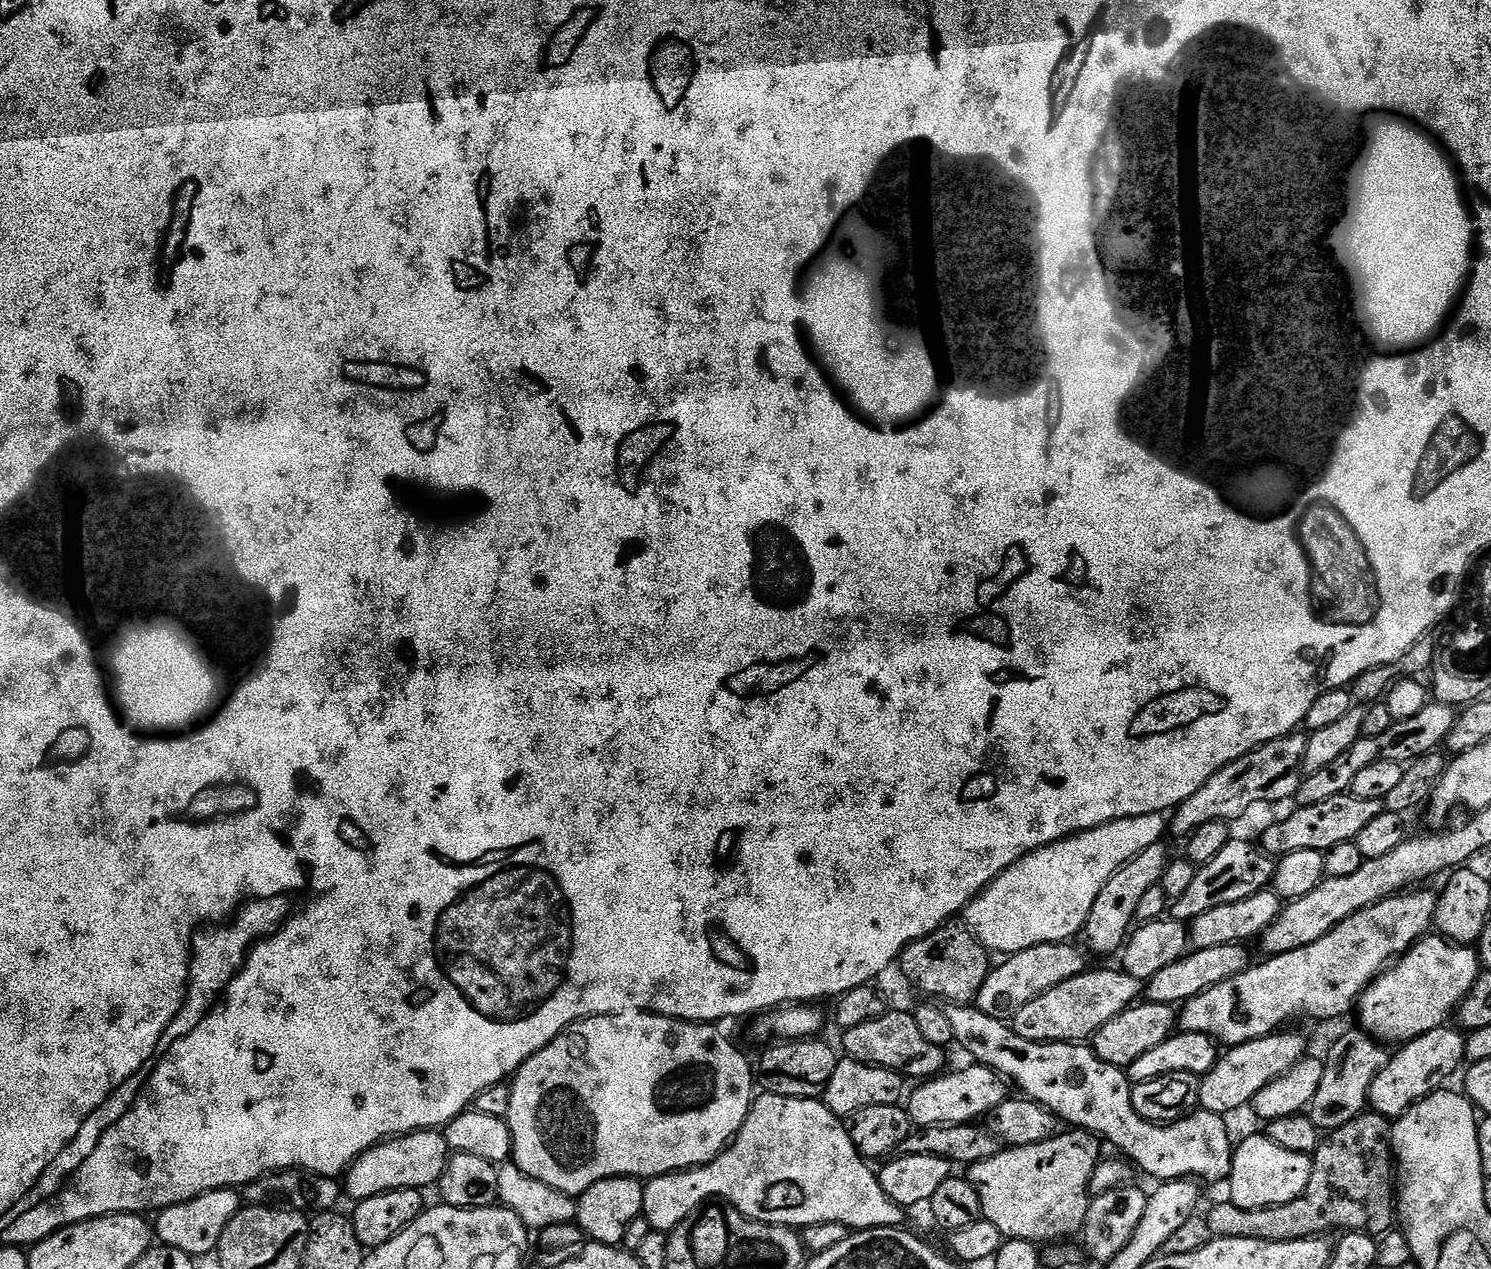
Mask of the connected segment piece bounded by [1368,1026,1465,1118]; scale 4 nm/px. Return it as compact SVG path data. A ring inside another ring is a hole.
M1441 1026L1430 1030L1417 1040L1409 1040L1391 1057L1388 1065L1374 1078L1368 1091L1368 1103L1371 1111L1380 1116L1399 1118L1419 1100L1424 1100L1431 1092L1443 1089L1444 1084L1456 1071L1461 1071L1460 1064L1465 1063L1463 1031L1455 1027Z

